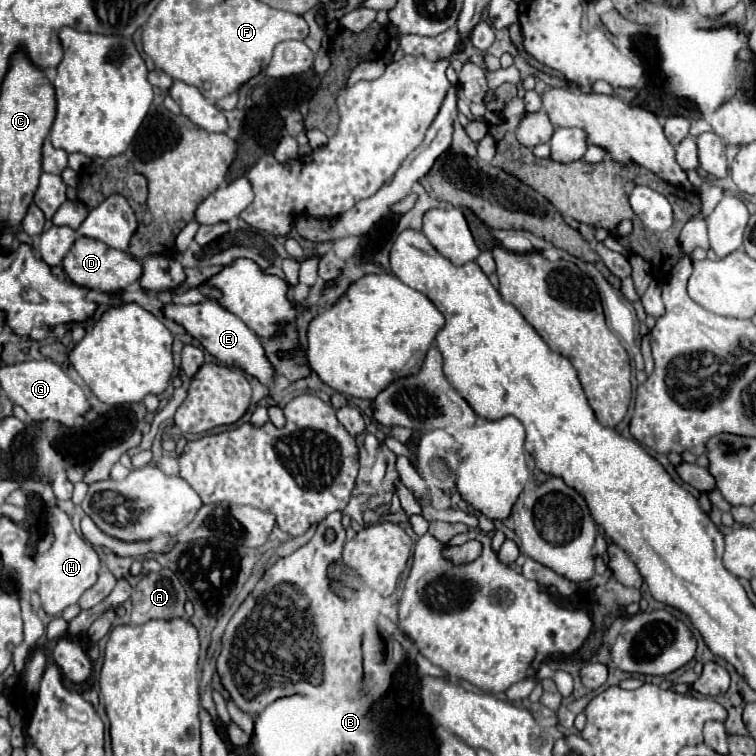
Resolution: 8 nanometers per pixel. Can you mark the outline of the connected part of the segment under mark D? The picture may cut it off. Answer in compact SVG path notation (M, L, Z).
M82 235L74 241L72 249L68 251L68 255L62 261L62 267L72 283L76 283L80 287L88 287L92 291L104 291L104 293L122 291L130 283L138 281L138 277L142 273L140 261L136 261L128 253L112 249L98 239L90 239L90 237L82 237Z

